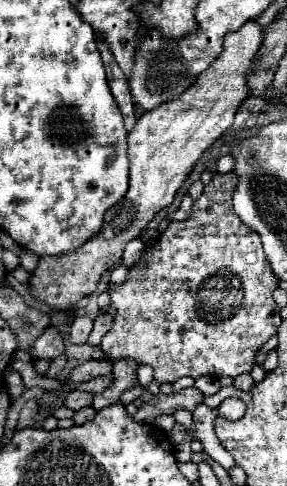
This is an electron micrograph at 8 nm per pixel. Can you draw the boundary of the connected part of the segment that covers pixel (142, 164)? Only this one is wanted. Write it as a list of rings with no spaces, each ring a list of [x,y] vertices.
[[[248,21],[240,31],[226,33],[220,57],[216,57],[216,61],[196,77],[194,85],[190,85],[180,97],[144,113],[138,119],[136,127],[128,133],[130,189],[116,207],[106,211],[104,225],[98,235],[72,253],[40,259],[30,279],[32,295],[48,303],[52,309],[70,309],[84,295],[96,291],[100,275],[120,263],[126,243],[140,237],[150,219],[172,203],[176,191],[182,187],[204,149],[208,149],[232,125],[238,107],[248,97],[246,77],[254,69],[260,47],[262,27],[256,21]]]

